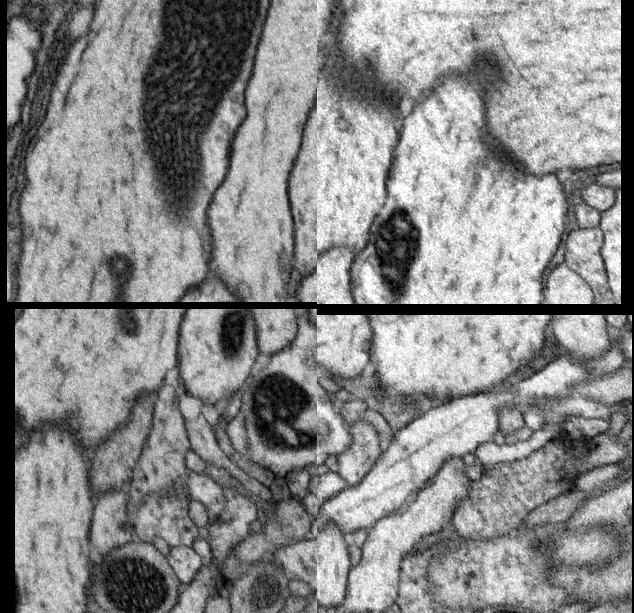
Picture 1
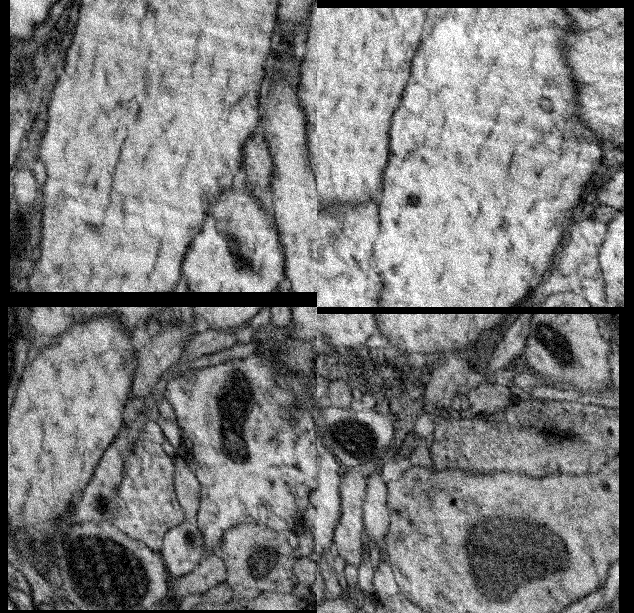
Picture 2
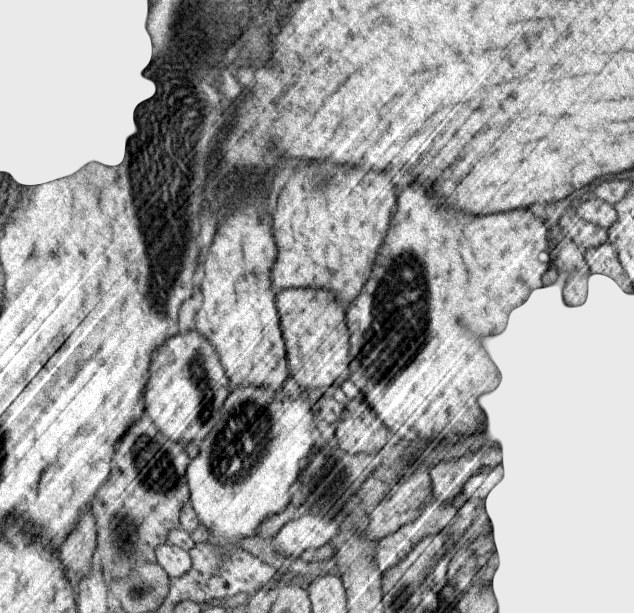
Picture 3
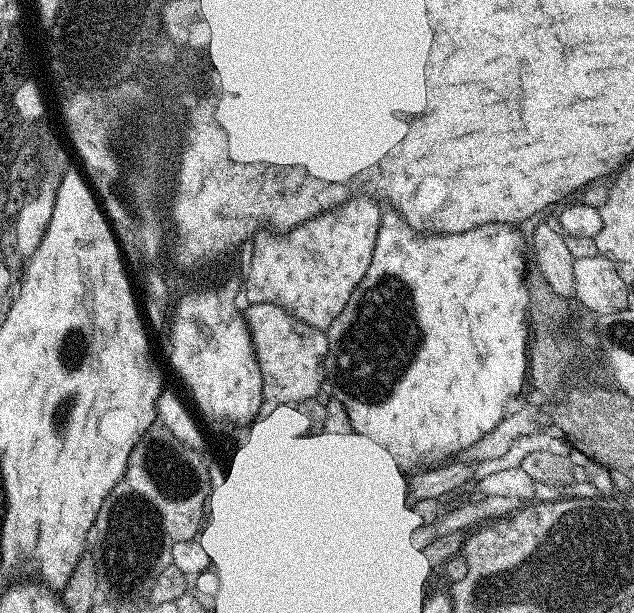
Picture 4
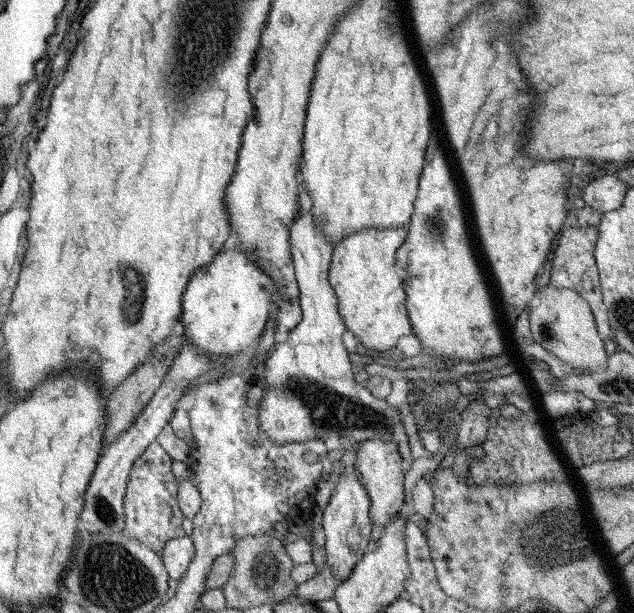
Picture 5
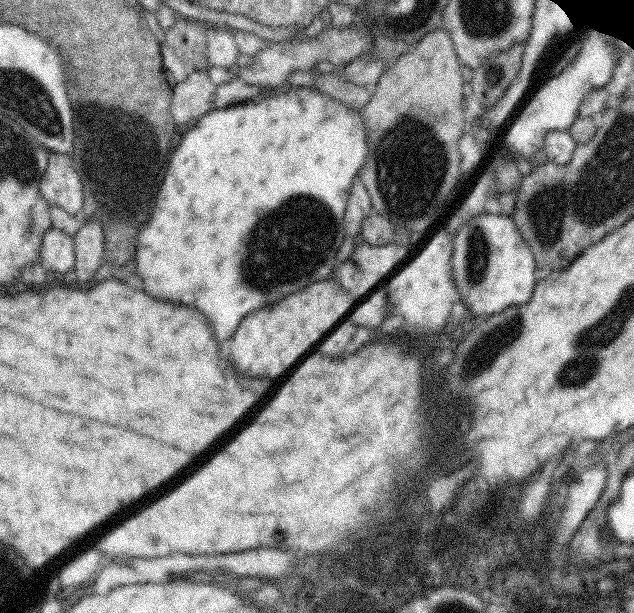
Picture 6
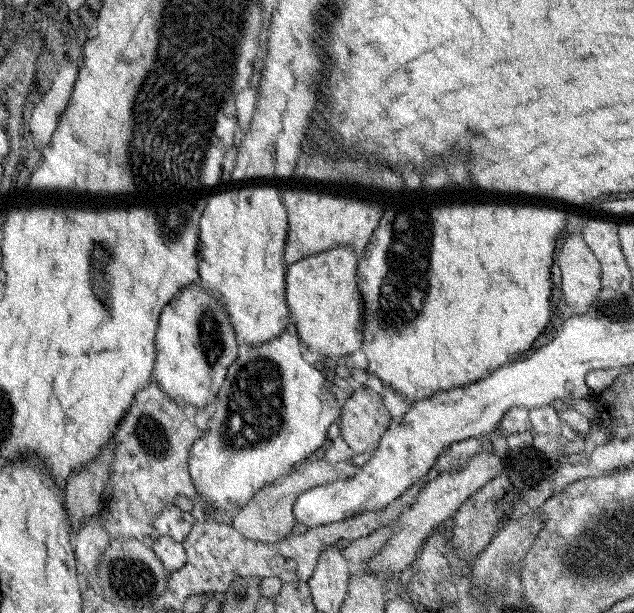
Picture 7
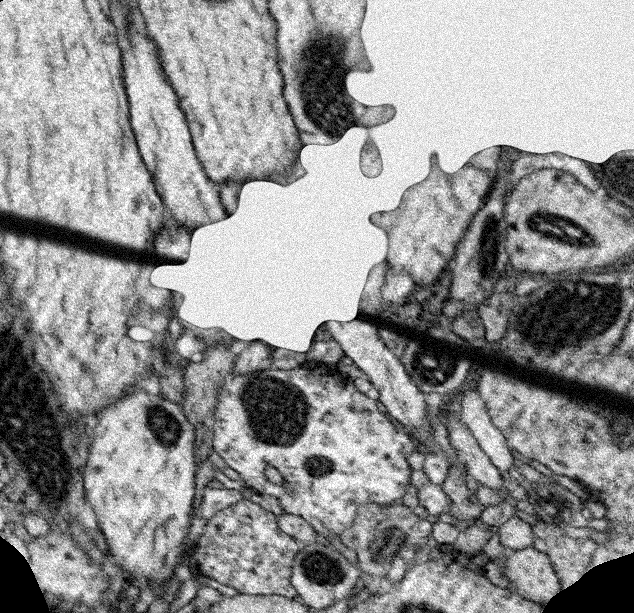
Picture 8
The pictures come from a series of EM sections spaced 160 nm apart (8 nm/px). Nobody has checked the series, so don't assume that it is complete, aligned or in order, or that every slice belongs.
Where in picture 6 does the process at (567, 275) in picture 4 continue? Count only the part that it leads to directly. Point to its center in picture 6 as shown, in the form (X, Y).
(89, 240)

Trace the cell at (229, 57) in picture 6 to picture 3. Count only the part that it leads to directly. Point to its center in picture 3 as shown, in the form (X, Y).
(482, 487)

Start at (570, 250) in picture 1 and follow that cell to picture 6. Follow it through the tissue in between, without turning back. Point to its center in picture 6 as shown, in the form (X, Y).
(60, 184)

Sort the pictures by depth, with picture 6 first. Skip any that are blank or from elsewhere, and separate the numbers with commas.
6, 4, 3, 7, 1, 5, 2, 8

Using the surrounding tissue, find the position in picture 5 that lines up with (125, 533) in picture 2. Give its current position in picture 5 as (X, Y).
(123, 535)

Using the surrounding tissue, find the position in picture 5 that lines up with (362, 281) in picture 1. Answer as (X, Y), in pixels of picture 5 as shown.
(397, 276)

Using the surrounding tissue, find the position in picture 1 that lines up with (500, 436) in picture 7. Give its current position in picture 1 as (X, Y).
(498, 456)

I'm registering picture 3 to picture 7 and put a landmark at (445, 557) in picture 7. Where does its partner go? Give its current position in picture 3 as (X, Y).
(445, 564)

